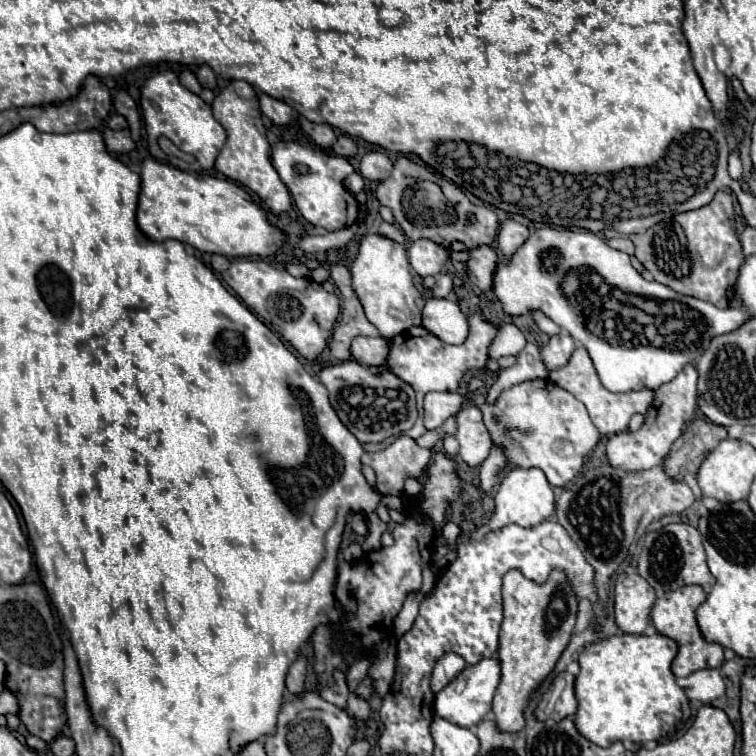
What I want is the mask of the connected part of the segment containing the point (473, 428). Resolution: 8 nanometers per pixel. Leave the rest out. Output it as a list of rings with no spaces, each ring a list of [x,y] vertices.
[[[468,403],[456,413],[458,421],[458,431],[456,439],[460,443],[460,457],[470,465],[478,467],[490,453],[492,439],[490,433],[482,421],[482,411]]]

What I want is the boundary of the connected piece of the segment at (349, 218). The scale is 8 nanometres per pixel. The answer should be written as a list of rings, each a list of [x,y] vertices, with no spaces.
[[[280,141],[272,147],[272,163],[306,221],[310,221],[312,225],[320,225],[328,231],[344,229],[356,223],[358,201],[344,187],[344,179],[354,173],[354,167],[346,157],[328,153],[324,149],[304,147],[300,143]]]

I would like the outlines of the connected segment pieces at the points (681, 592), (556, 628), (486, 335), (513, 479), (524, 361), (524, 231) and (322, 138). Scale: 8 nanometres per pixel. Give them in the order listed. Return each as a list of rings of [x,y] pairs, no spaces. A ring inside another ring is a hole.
[[[684,585],[676,591],[670,591],[670,593],[664,593],[662,597],[658,597],[650,611],[650,619],[656,627],[656,631],[678,643],[678,655],[672,663],[672,673],[676,677],[688,677],[692,671],[698,671],[704,667],[714,669],[724,663],[722,647],[710,647],[710,643],[704,641],[704,637],[700,635],[700,629],[696,625],[694,609],[698,609],[698,605],[702,601],[706,601],[706,591],[700,585]]]
[[[510,569],[504,575],[502,597],[504,621],[500,629],[498,651],[502,663],[502,679],[494,695],[492,711],[500,731],[516,733],[524,729],[522,709],[528,703],[528,697],[554,669],[558,657],[562,655],[572,637],[578,599],[574,597],[574,587],[570,585],[570,581],[566,581],[566,573],[562,573],[562,569],[554,569],[554,573],[550,573],[550,577],[542,585],[522,577],[518,569]]]
[[[474,313],[468,317],[470,323],[470,335],[462,345],[446,345],[434,335],[424,335],[424,327],[412,327],[406,333],[400,333],[390,341],[390,353],[382,365],[372,365],[368,367],[372,373],[384,373],[390,371],[416,391],[416,401],[418,401],[418,411],[420,417],[416,425],[406,433],[412,439],[418,439],[422,433],[426,433],[426,427],[422,423],[422,401],[428,391],[456,391],[460,385],[460,379],[464,377],[466,369],[484,369],[488,361],[488,347],[492,339],[498,333],[498,327],[494,321],[484,319],[484,315]]]
[[[510,469],[504,475],[504,479],[496,491],[494,501],[496,501],[496,509],[494,509],[490,523],[480,527],[474,535],[460,533],[456,546],[468,541],[471,537],[475,540],[479,540],[479,537],[484,538],[490,531],[500,529],[500,527],[510,525],[510,523],[516,523],[522,527],[534,527],[554,513],[554,491],[552,491],[550,483],[546,481],[546,475],[540,469]]]
[[[528,343],[520,351],[518,361],[512,367],[498,371],[498,377],[496,377],[494,385],[488,389],[486,403],[494,403],[498,399],[498,393],[510,389],[516,383],[522,383],[524,379],[546,379],[546,377],[548,377],[548,371],[546,371],[546,367],[542,363],[538,347]]]
[[[506,219],[500,223],[498,231],[498,249],[504,253],[504,257],[512,257],[512,253],[528,239],[528,227],[514,219]]]
[[[300,117],[300,123],[302,123],[302,129],[316,141],[316,145],[320,145],[324,149],[330,149],[332,143],[336,141],[336,133],[334,133],[334,129],[330,125],[312,123],[312,121],[304,119],[304,117]]]

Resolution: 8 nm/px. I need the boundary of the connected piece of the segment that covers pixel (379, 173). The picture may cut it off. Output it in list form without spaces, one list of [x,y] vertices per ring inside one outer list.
[[[368,151],[360,159],[360,175],[370,181],[382,181],[392,173],[392,161],[384,151]]]

